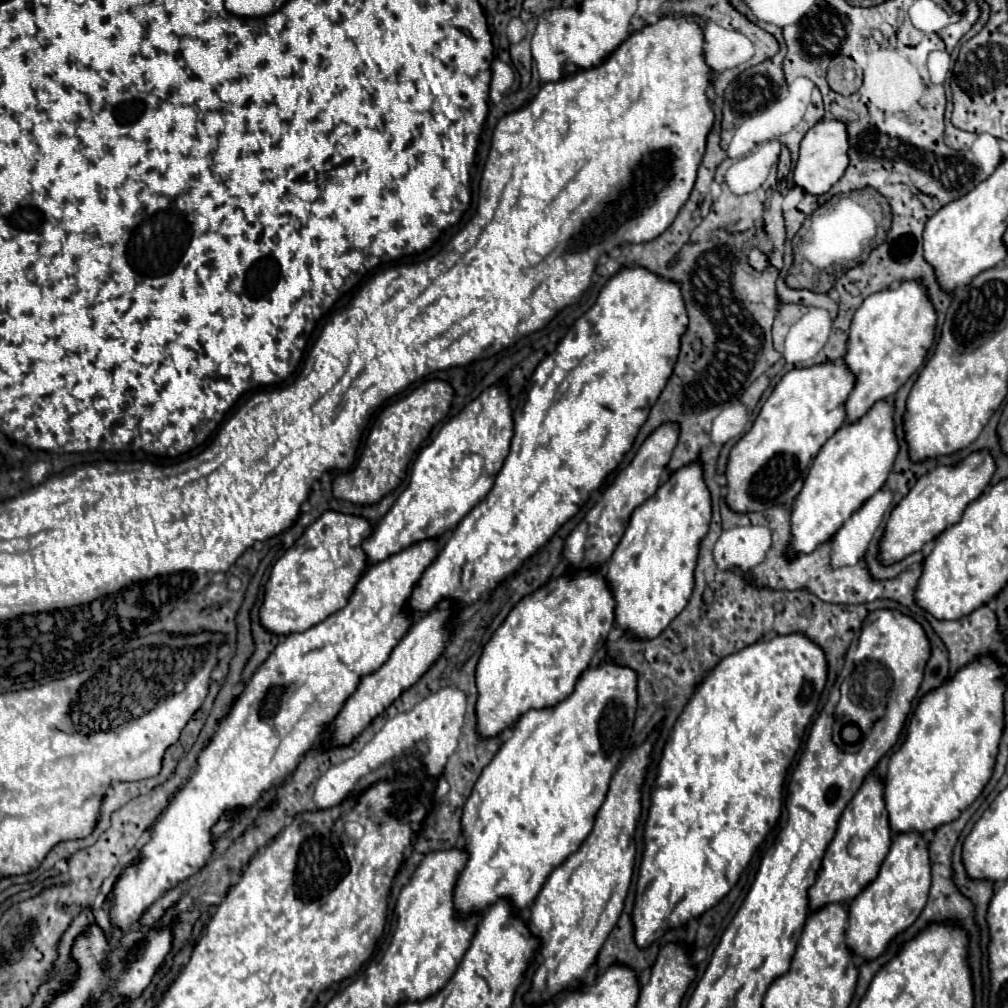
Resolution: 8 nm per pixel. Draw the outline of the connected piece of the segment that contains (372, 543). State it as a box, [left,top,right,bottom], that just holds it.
[362,388,514,566]

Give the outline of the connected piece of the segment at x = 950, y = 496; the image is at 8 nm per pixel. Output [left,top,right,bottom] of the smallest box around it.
[878,452,996,566]

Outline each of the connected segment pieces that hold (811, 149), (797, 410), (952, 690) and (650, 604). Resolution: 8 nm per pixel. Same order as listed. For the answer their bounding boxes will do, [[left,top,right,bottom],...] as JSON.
[[794,120,848,196],[726,364,854,512],[884,656,1004,834],[604,462,710,640]]

